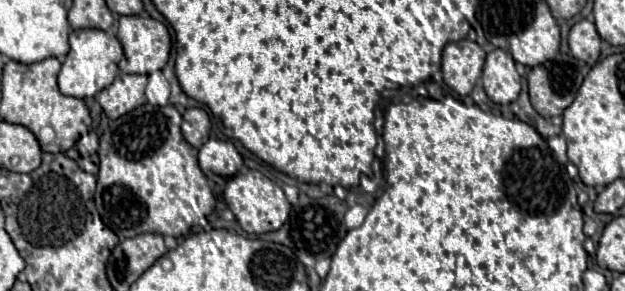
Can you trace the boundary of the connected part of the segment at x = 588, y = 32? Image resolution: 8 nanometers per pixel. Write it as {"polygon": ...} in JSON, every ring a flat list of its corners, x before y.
{"polygon":[[590,20,576,22,570,30,568,44,570,44,574,58,580,58,582,62,586,62,590,66,594,66,598,62,602,38,600,38,594,22,590,22]]}

